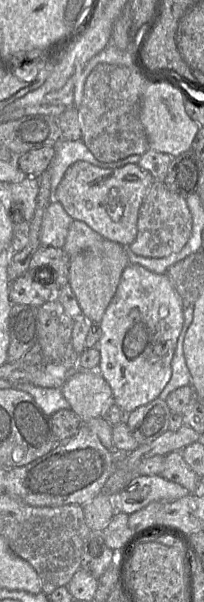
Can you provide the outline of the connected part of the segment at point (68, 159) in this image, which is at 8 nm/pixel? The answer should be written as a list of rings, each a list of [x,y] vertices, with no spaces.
[[[60,139],[54,144],[53,148],[54,157],[48,168],[52,199],[65,171],[77,161],[84,161],[100,168],[118,168],[126,164],[137,164],[141,158],[141,155],[131,155],[118,161],[103,163],[94,158],[81,140],[67,141]]]

